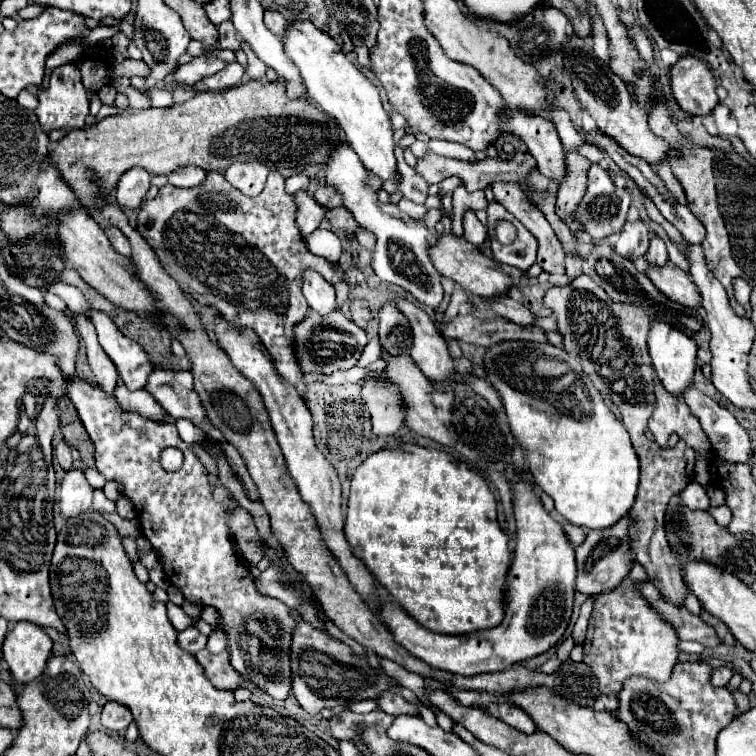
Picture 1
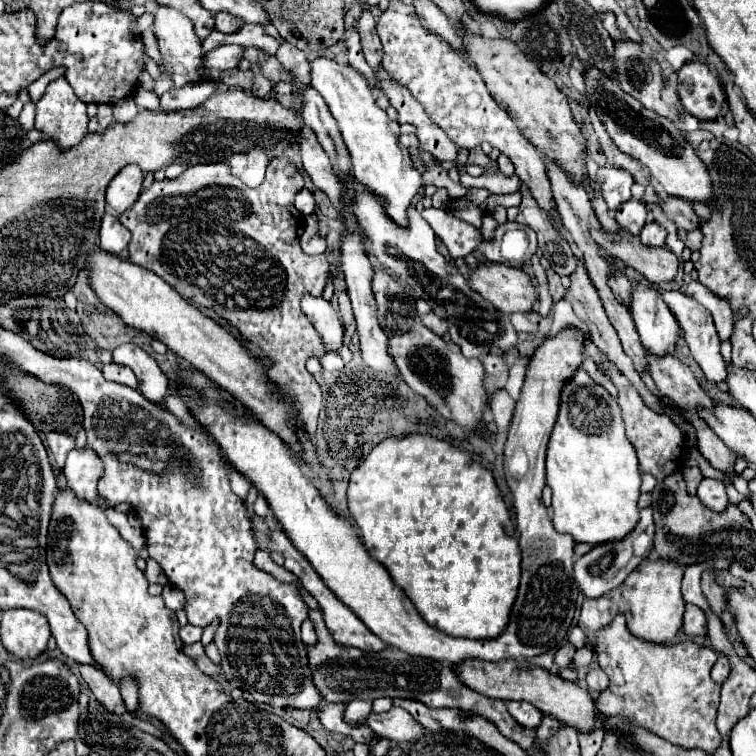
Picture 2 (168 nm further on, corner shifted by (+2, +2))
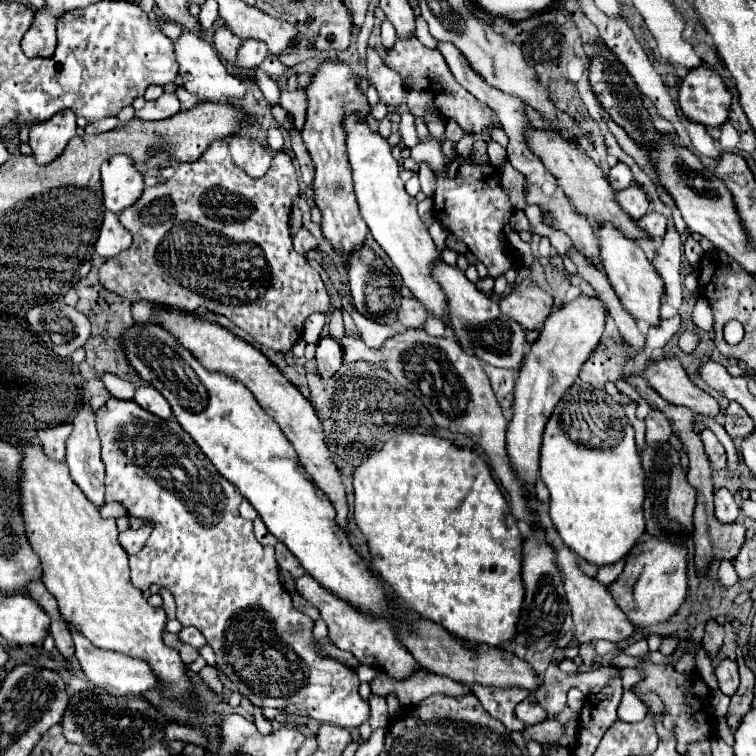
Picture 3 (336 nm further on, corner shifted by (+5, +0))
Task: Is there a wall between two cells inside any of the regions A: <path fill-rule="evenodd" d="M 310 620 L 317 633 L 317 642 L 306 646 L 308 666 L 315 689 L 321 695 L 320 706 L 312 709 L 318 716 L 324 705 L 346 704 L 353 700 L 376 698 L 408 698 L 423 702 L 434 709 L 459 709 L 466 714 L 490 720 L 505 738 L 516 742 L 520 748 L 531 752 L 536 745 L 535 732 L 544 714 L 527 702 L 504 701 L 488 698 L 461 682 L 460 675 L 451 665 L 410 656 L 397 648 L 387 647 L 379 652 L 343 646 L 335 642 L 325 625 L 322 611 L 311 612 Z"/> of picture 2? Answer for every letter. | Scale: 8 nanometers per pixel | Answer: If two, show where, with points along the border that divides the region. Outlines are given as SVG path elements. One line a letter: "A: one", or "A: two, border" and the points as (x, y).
A: two, border (506, 701), (506, 710), (516, 721), (525, 727), (535, 729)

